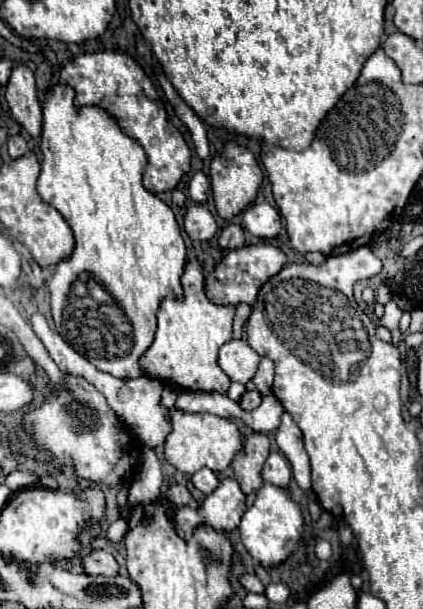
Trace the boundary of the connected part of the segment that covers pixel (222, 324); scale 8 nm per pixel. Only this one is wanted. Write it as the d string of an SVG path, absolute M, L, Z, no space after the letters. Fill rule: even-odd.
M187 262L181 276L185 300L175 302L165 298L157 312L157 334L151 348L141 356L141 364L147 370L147 376L159 378L163 382L173 382L185 390L203 390L225 394L231 386L231 378L221 370L217 362L217 350L221 344L231 340L233 324L233 306L211 304L203 290L205 274L199 268L199 262Z

